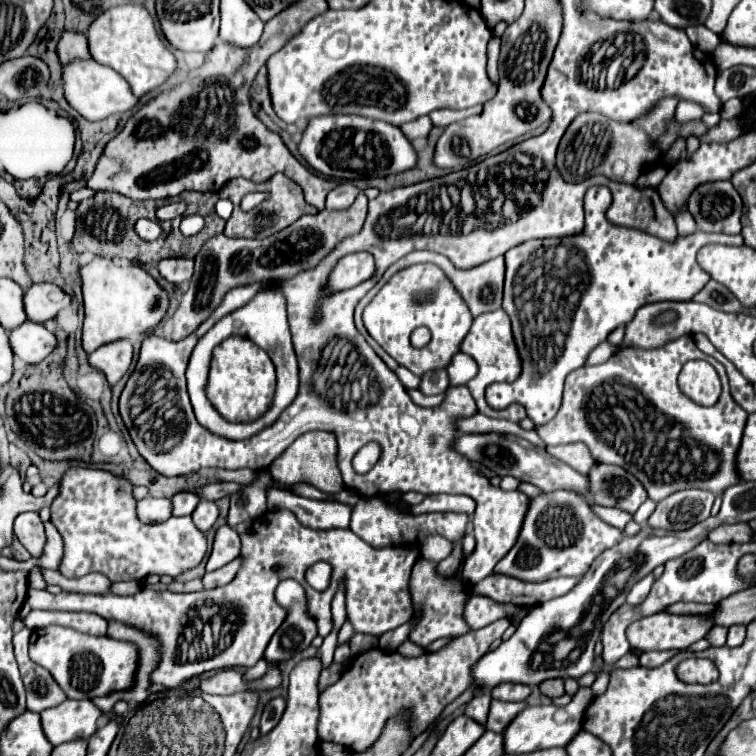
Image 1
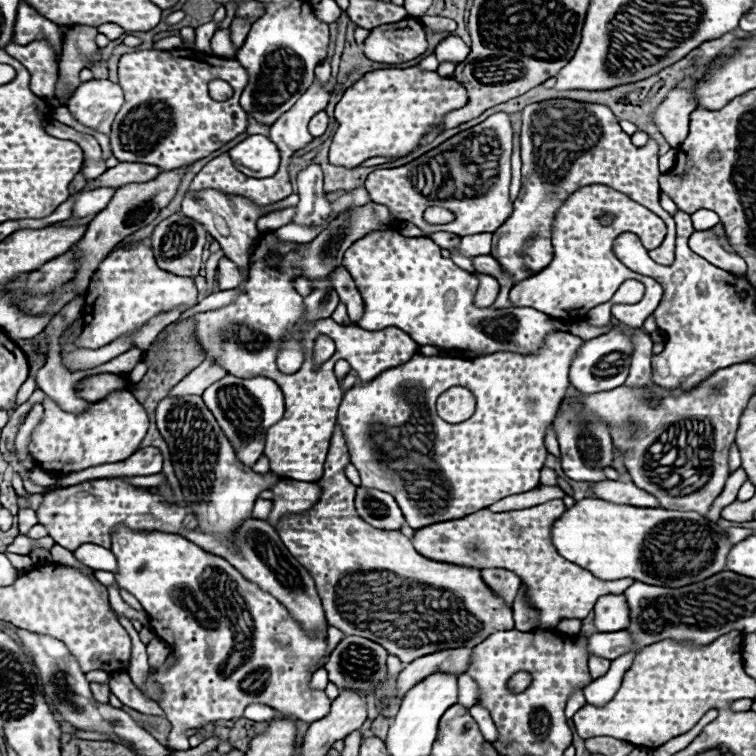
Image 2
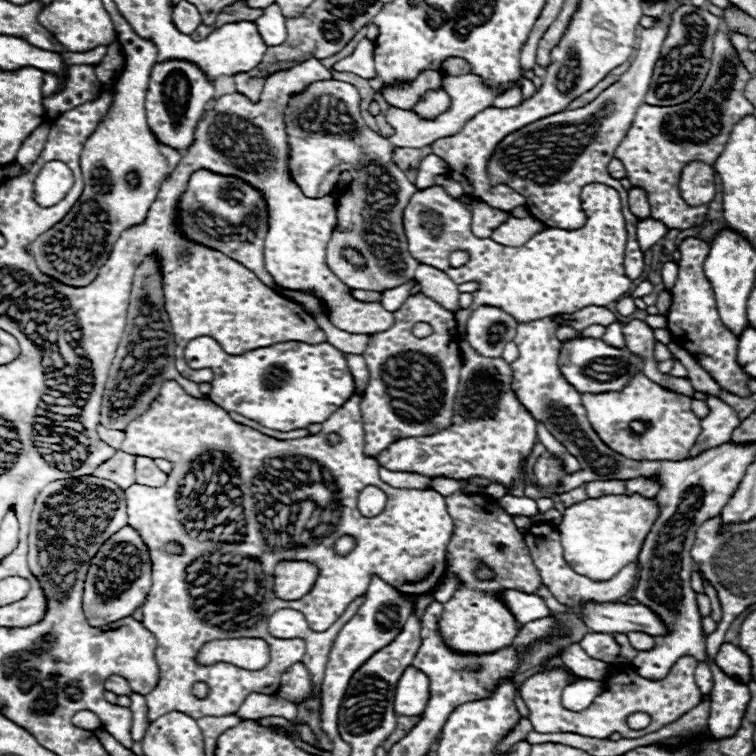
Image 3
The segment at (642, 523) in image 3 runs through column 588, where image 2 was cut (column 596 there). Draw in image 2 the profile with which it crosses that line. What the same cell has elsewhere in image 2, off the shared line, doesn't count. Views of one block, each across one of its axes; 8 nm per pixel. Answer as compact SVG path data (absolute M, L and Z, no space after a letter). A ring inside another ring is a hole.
M584 498L578 500L572 508L566 508L564 516L554 522L550 536L560 556L582 566L600 580L610 582L620 578L634 578L646 584L672 588L688 586L692 582L700 582L712 574L726 570L726 556L732 548L732 544L728 544L724 536L724 530L696 512L676 512L664 508L646 510L628 504L612 504L598 498Z

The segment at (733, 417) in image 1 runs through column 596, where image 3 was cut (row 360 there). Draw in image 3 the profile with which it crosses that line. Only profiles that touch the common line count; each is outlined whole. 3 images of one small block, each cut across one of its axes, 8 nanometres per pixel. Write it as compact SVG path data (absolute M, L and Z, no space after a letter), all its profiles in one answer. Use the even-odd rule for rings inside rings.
M422 292L408 296L394 312L392 328L370 336L370 342L362 352L370 372L370 380L360 398L366 430L364 454L376 458L388 444L400 438L428 436L450 426L462 368L458 344L460 332L454 312L432 298L426 298ZM416 322L428 322L434 332L428 338L416 338L412 334Z

